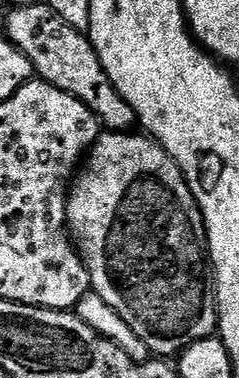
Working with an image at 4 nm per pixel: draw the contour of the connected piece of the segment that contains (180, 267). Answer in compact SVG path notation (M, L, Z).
M137 131L128 133L102 132L84 158L83 168L76 174L75 180L72 182L65 203L65 219L70 238L77 254L81 256L81 261L84 263L89 276L90 290L97 293L99 299L103 299L103 303L107 303L107 307L119 311L119 319L123 319L123 323L127 323L127 327L131 327L131 331L135 331L135 335L139 335L139 339L143 339L143 343L147 343L149 352L154 358L176 358L184 353L187 347L194 345L196 341L214 336L217 328L217 298L211 288L210 278L209 281L205 278L205 269L207 273L205 220L201 217L201 209L197 206L197 200L194 199L193 193L189 190L185 176L181 174L181 168L173 162L171 155L167 155L165 148L157 144L152 137L142 135Z

